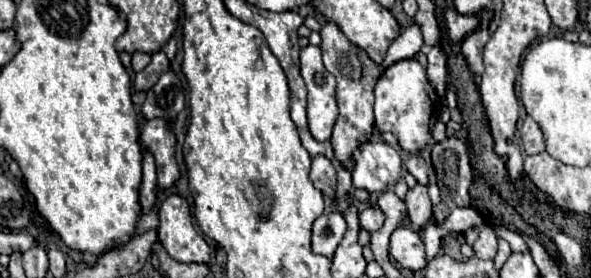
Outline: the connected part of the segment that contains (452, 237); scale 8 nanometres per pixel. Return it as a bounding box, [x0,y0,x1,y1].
[441,232,463,260]

